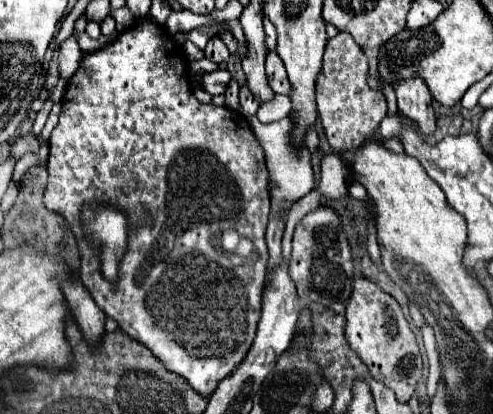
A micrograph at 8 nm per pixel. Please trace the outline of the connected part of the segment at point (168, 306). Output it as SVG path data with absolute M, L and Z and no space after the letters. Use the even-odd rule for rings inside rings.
M149 16L135 18L133 26L129 26L125 32L119 32L113 42L109 42L105 48L89 52L81 58L81 64L77 72L71 76L67 82L65 94L63 94L63 106L59 114L59 124L53 128L51 138L49 138L49 160L47 160L47 172L49 172L49 184L45 190L45 206L47 210L59 214L65 218L69 224L71 232L75 234L79 254L81 254L81 270L79 278L91 292L93 300L97 306L111 318L117 320L119 328L127 332L131 338L137 342L145 344L169 370L177 372L183 376L193 390L197 390L203 396L211 396L217 384L241 364L245 358L245 352L249 352L253 344L253 336L257 330L257 322L261 316L261 284L265 280L265 262L267 262L267 244L265 244L265 228L267 228L267 218L269 218L269 190L267 190L267 166L265 166L265 156L259 140L253 136L253 130L247 122L247 118L227 106L215 106L215 104L203 104L199 102L191 88L189 82L179 68L189 68L189 58L183 50L181 44L173 40L173 36L165 30L165 26L149 20ZM95 204L107 204L113 208L121 208L129 220L129 236L127 236L127 252L121 258L119 272L117 272L117 282L109 282L101 274L101 264L99 264L99 246L91 244L91 240L85 240L85 230L81 226L81 212L83 206L95 206ZM223 230L237 230L241 236L249 238L255 246L257 260L251 264L233 264L229 256L221 250L221 232Z

